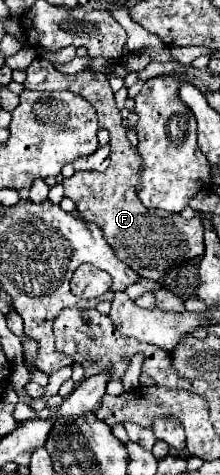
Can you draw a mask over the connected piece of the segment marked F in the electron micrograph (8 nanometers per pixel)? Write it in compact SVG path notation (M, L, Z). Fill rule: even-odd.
M35 59L27 67L27 79L25 89L31 91L73 91L81 97L85 97L99 115L99 127L107 129L111 133L111 165L105 173L97 171L77 171L73 177L63 179L65 197L69 197L75 205L81 217L85 221L95 223L103 229L105 241L113 247L115 255L125 261L135 273L139 273L145 279L157 281L167 269L177 265L183 257L193 259L203 255L203 223L199 217L193 217L191 221L183 219L181 215L169 215L169 213L149 213L145 205L141 205L135 185L137 185L137 169L141 167L141 159L137 155L137 149L127 141L123 127L123 119L119 115L119 109L113 99L113 91L109 85L109 79L101 71L85 69L75 75L63 75L55 69L53 63L45 59Z

